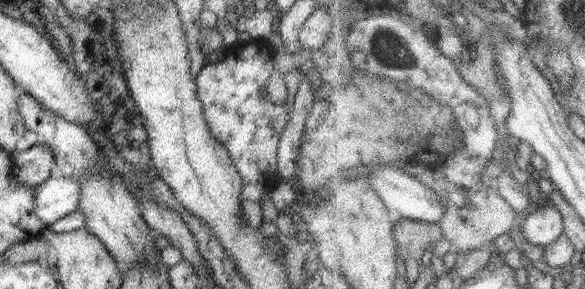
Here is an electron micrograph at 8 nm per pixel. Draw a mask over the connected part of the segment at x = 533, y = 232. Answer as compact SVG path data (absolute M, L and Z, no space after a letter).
M550 203L530 213L524 220L522 232L531 243L547 248L564 236L565 224L561 209Z

